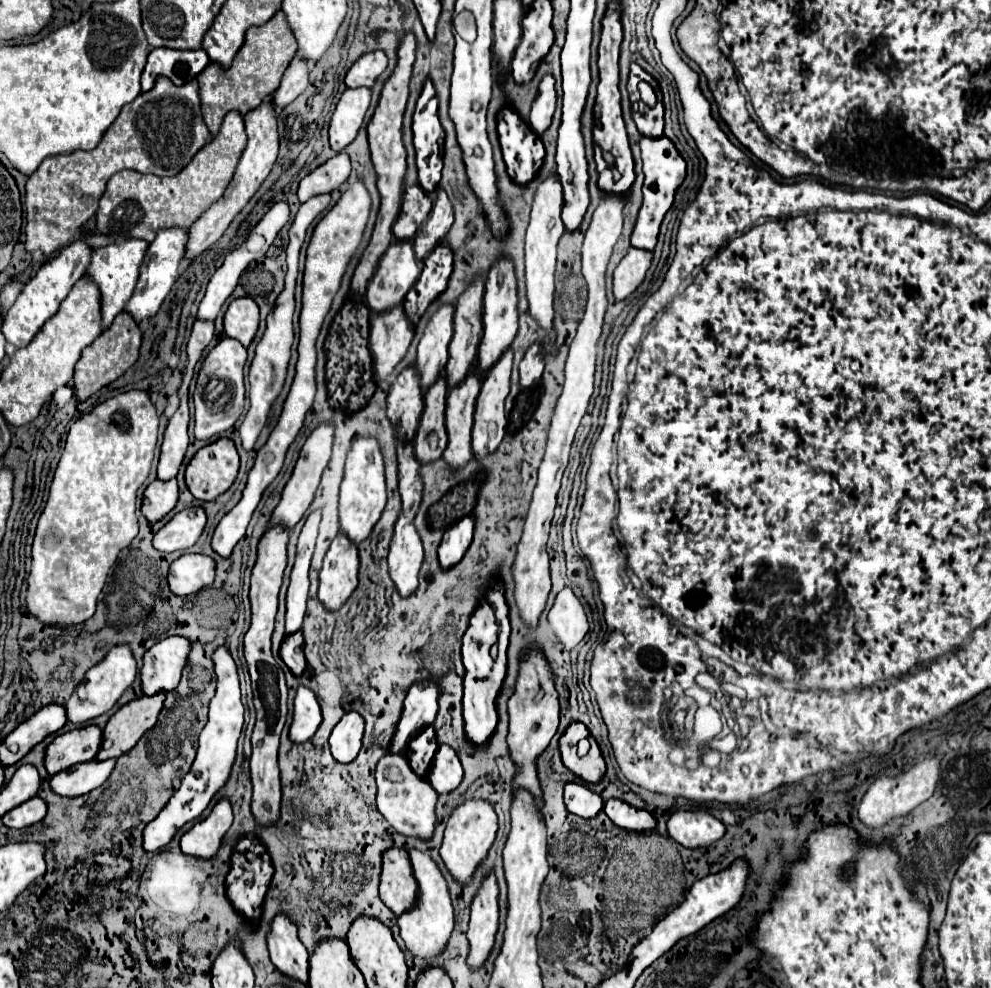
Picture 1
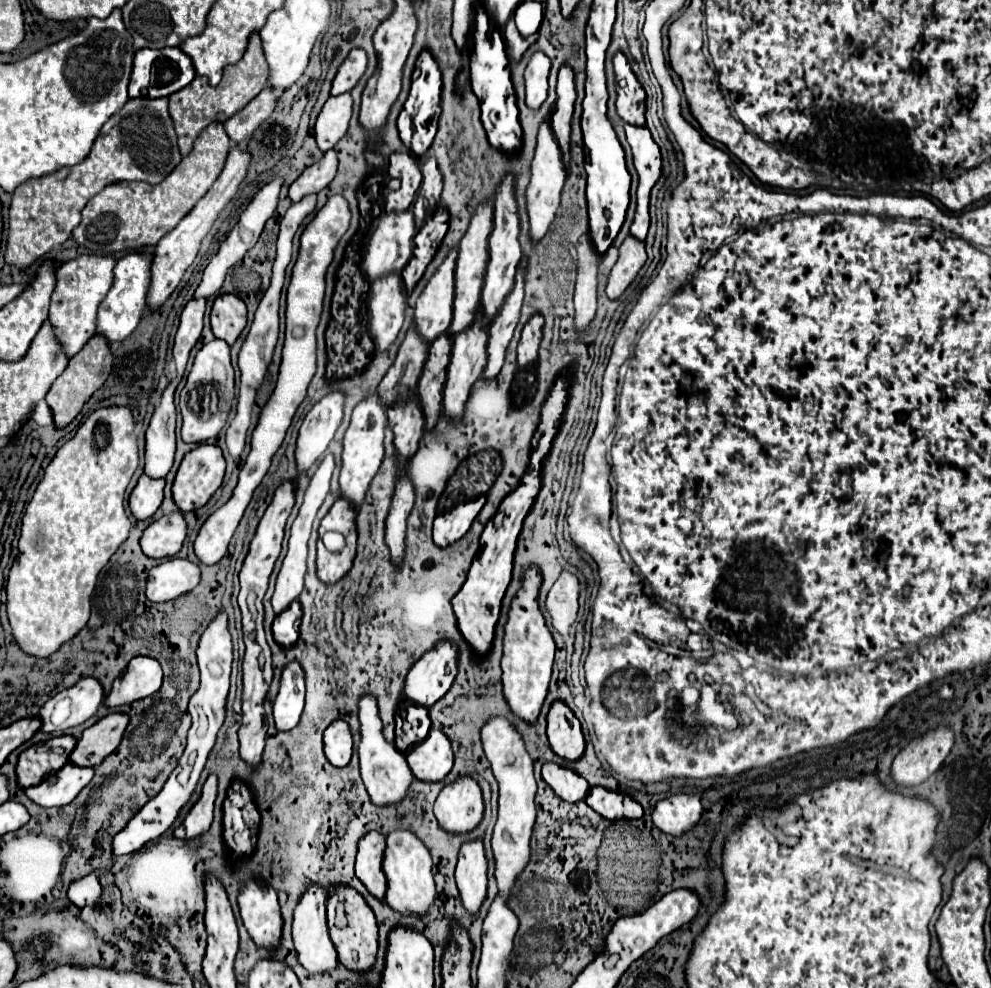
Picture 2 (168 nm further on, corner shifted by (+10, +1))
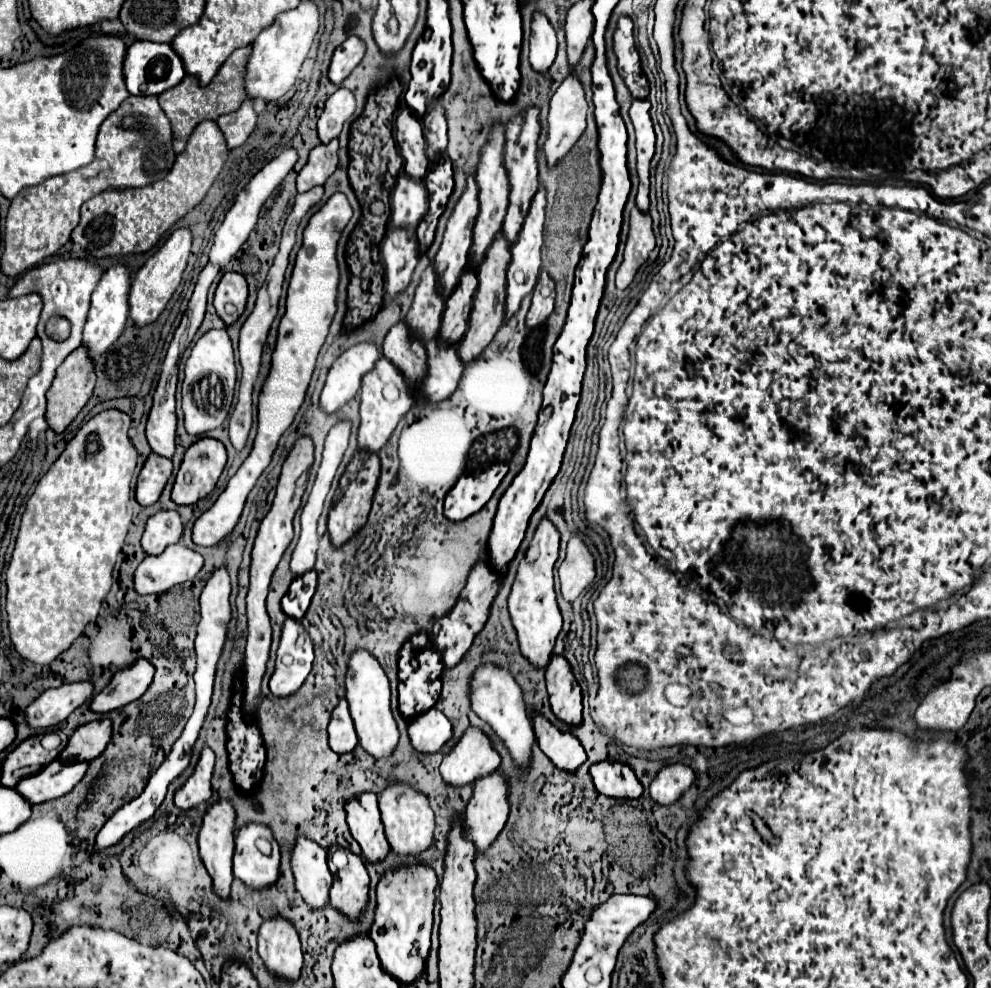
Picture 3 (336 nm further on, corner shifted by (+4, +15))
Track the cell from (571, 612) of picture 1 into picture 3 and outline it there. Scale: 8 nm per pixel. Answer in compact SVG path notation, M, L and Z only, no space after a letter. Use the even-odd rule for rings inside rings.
M573 534L567 544L567 556L559 566L561 594L565 600L573 602L595 578L595 558L581 540L581 536Z

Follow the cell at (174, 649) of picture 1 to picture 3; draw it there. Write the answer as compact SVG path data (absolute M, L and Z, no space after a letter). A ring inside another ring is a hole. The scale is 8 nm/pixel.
M137 660L131 668L125 668L113 676L113 680L93 696L89 710L105 714L111 710L117 710L125 704L135 702L145 694L153 680L155 668L147 660Z

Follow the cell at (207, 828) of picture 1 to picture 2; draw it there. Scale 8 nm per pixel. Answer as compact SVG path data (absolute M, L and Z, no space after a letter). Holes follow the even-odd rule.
M211 774L203 786L203 794L199 802L189 810L187 818L181 822L181 826L175 828L175 838L179 840L191 840L197 836L203 836L211 822L213 822L213 806L217 798L217 776Z

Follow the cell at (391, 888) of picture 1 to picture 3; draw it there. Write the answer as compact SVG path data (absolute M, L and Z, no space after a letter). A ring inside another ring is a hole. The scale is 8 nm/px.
M359 794L345 800L347 826L351 836L359 842L363 858L367 862L383 860L389 852L389 842L385 840L381 814L377 812L377 794Z

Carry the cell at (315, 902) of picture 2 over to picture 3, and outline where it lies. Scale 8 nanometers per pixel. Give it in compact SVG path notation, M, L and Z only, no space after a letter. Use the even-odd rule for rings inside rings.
M307 836L295 838L295 848L291 854L291 868L295 876L297 892L313 908L321 908L329 900L331 876L327 868L327 850Z

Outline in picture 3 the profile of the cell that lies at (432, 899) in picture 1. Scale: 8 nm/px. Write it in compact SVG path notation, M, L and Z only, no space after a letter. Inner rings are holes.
M389 782L385 790L379 794L379 810L381 820L385 826L387 842L391 844L391 850L399 856L413 856L423 850L427 850L433 844L433 810L429 808L429 800L423 792L415 790L409 784L401 782Z

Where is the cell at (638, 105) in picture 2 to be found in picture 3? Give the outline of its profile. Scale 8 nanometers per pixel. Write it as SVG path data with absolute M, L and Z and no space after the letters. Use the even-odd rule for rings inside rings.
M629 16L619 18L619 26L615 30L613 42L615 42L613 50L619 60L619 64L617 64L619 74L625 80L627 88L631 90L633 98L647 98L649 82L647 82L647 76L643 74L639 52L633 42L633 22Z

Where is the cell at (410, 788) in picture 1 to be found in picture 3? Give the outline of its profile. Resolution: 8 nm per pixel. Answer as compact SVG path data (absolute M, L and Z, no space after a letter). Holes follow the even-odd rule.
M357 648L351 652L347 674L345 674L345 688L347 688L345 698L349 702L349 712L355 722L355 730L357 730L361 746L375 758L391 756L393 748L397 746L399 732L397 732L397 724L389 708L389 680L381 664L369 650Z

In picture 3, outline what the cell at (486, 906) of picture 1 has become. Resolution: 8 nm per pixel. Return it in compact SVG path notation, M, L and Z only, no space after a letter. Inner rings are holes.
M501 768L479 776L473 782L473 796L465 810L465 838L471 838L479 852L485 850L503 830L507 814L507 776Z

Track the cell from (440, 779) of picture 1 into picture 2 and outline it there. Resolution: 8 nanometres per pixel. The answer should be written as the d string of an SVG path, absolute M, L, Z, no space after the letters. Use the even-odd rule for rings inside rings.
M431 730L429 736L415 746L415 750L407 752L407 764L415 778L423 782L441 782L453 768L449 738L439 730Z

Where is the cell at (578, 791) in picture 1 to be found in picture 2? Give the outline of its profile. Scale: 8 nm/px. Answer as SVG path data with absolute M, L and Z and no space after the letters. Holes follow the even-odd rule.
M551 762L543 764L543 780L553 788L553 792L561 800L565 800L569 804L577 804L577 802L585 800L591 790L591 786L587 786L587 782L583 782L583 778L579 778L579 774L575 774L569 768L551 764Z

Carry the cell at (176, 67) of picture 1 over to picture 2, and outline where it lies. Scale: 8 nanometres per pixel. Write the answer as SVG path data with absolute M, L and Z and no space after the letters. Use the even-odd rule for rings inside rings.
M143 48L143 50L137 50L135 60L133 60L133 72L131 72L131 82L129 82L129 98L171 96L173 92L185 88L193 78L195 78L193 62L191 62L191 58L187 58L187 54L181 48L163 48L163 50Z

